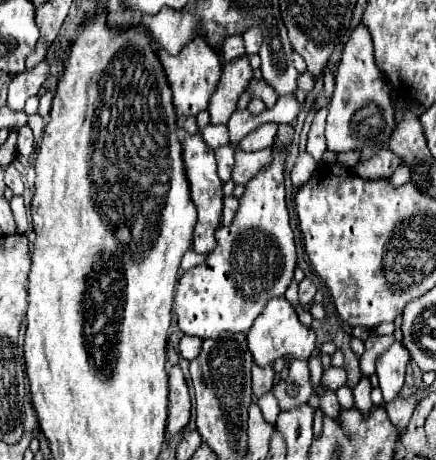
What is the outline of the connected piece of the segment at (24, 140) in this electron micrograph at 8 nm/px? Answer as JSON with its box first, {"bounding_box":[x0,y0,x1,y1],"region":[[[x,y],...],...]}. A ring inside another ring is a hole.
{"bounding_box":[16,125,34,157],"region":[[[24,125],[24,127],[20,127],[20,131],[18,131],[16,151],[18,151],[18,155],[22,155],[22,157],[30,157],[32,147],[34,147],[34,141],[32,141],[32,129],[30,129],[28,125]]]}

